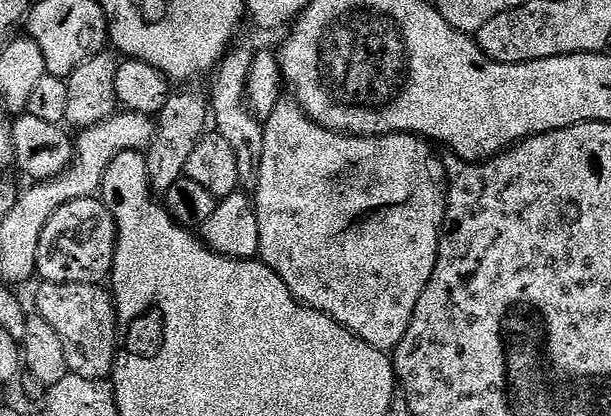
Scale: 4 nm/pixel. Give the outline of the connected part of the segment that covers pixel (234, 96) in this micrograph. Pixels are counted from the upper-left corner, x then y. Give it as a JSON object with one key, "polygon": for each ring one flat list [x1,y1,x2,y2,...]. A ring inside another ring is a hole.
{"polygon":[[253,48,236,49,227,52,225,58,218,62,218,68,213,70,214,83,210,89,208,88,209,112,212,114,213,124,218,124,217,136,222,137,224,143,229,143,236,155,236,164,238,170,240,170,240,179,242,180,241,188,246,191,254,191,258,188,260,162,264,159,264,131,266,126,251,109,250,103,246,99,246,84,248,83,248,75,252,71,255,50]]}

